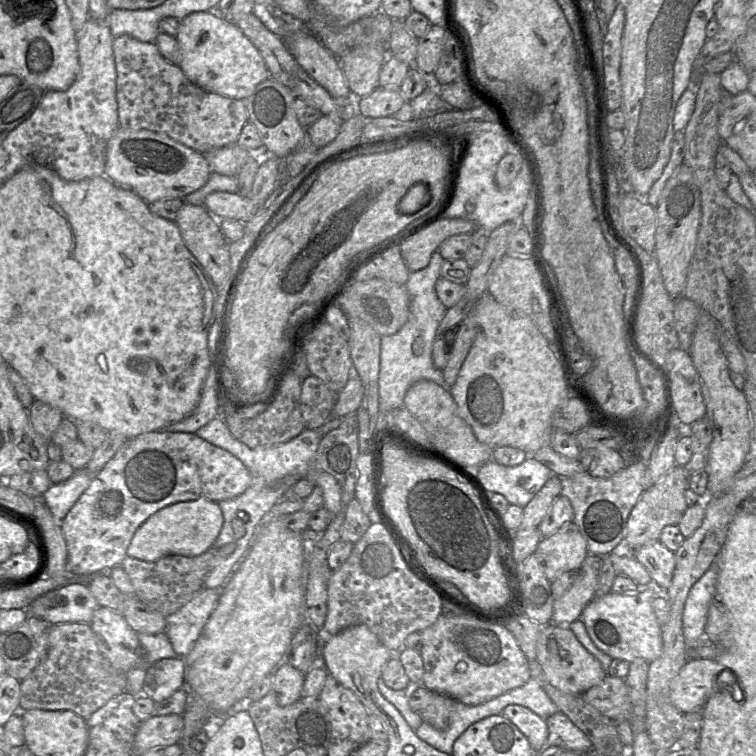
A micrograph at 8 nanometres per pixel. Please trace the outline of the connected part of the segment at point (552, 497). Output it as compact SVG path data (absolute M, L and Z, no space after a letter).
M553 475L540 491L524 507L522 521L518 529L537 528L548 513L550 507L561 495L562 479Z

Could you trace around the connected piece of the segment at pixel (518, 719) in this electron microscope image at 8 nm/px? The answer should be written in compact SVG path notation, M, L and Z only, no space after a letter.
M508 705L502 715L513 722L525 735L535 752L547 746L548 726L547 721L521 705Z

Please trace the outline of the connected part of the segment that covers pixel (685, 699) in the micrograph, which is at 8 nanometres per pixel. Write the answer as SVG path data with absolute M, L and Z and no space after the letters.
M690 657L670 683L669 697L682 713L702 711L714 693L716 677L724 671L714 659Z

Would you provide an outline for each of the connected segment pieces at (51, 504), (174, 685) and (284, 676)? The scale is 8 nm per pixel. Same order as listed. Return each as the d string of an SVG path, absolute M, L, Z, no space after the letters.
M86 468L77 470L67 481L51 484L43 494L46 505L59 521L65 518L80 496L90 486L94 477L95 475Z
M166 658L157 661L147 670L142 694L159 703L169 698L186 683L184 658Z
M282 662L274 671L274 691L280 706L289 706L302 697L305 674Z

